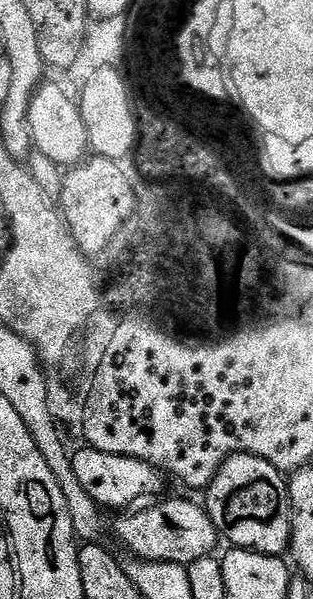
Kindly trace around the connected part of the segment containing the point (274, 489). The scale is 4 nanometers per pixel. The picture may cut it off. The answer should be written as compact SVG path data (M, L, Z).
M237 452L220 466L216 478L205 489L204 507L217 526L221 539L234 548L243 548L265 556L287 555L290 547L290 489L287 477L264 458L247 452Z

